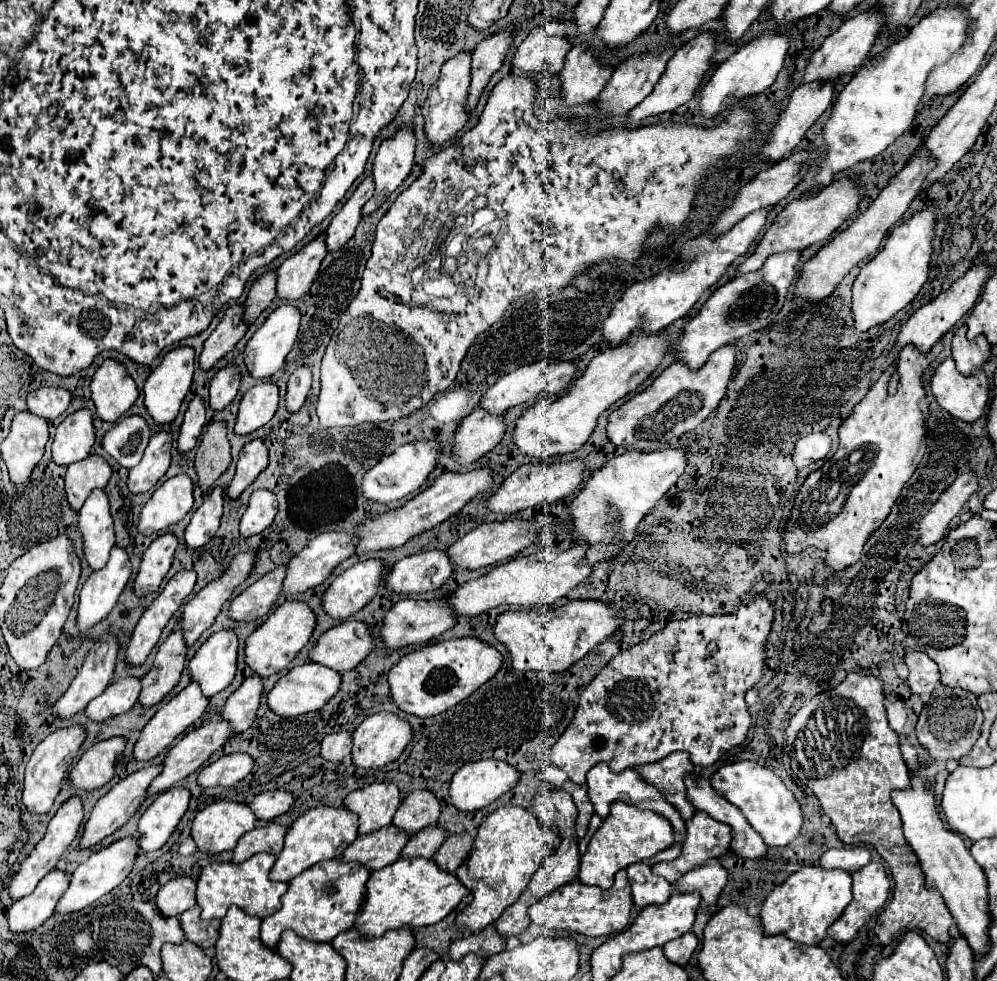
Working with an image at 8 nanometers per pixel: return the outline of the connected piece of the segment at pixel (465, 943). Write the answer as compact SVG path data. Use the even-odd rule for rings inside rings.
M488 925L480 933L474 933L474 935L454 941L450 945L450 959L458 961L460 957L464 957L470 951L480 953L482 957L490 957L490 955L500 953L504 949L506 949L506 939L502 939L502 935L498 935L494 925Z

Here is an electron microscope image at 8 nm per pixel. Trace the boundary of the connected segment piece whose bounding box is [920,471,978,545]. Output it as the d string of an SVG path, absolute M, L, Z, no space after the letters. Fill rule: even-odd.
M974 471L962 473L932 505L928 515L920 521L920 543L932 545L946 537L950 521L960 515L964 503L978 489L978 475Z

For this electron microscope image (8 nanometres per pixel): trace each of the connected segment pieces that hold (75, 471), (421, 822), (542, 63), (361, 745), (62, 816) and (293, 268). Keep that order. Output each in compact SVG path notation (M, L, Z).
M88 455L86 459L68 465L64 489L68 495L70 507L74 511L80 511L90 491L96 487L106 487L110 475L112 475L112 467L100 455Z
M412 791L406 795L406 799L400 803L396 815L394 815L394 825L404 829L408 835L414 835L416 831L436 825L440 817L440 801L434 793L430 791Z
M550 19L522 41L512 59L512 67L522 69L524 73L540 71L550 77L562 71L570 49L572 43L566 37L566 23L562 19Z
M390 711L366 717L352 733L352 761L358 767L382 767L396 761L412 741L412 725Z
M74 795L74 797L70 797L68 801L64 801L64 805L62 805L62 807L58 809L58 813L52 817L46 835L40 839L40 843L34 847L34 851L28 855L28 859L22 861L20 871L12 877L12 883L10 883L10 897L12 897L14 901L16 901L16 899L22 899L22 897L26 897L26 895L30 895L30 893L36 889L38 881L40 881L46 873L50 873L50 871L56 867L56 863L58 863L58 859L62 857L62 853L64 853L64 851L70 847L70 843L76 839L78 829L82 827L82 821L84 821L84 805L82 805L82 799L80 799L78 795Z
M320 233L314 241L304 245L296 255L288 257L278 267L278 297L300 299L312 285L322 259L326 257L326 233Z

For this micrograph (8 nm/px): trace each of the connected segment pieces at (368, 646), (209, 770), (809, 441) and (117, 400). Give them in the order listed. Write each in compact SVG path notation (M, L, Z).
M344 621L326 631L310 651L310 661L326 665L338 673L350 671L374 651L374 637L364 621Z
M230 753L222 755L218 761L204 767L198 775L198 783L202 787L228 787L242 781L254 767L254 757L246 753Z
M824 431L810 433L810 435L802 437L802 439L798 439L792 459L794 459L794 463L796 463L798 469L804 469L810 463L816 463L816 461L824 459L828 455L830 447L832 447L830 435L826 435Z
M104 359L92 377L90 389L96 403L96 413L104 421L118 421L140 395L136 381L116 359Z

